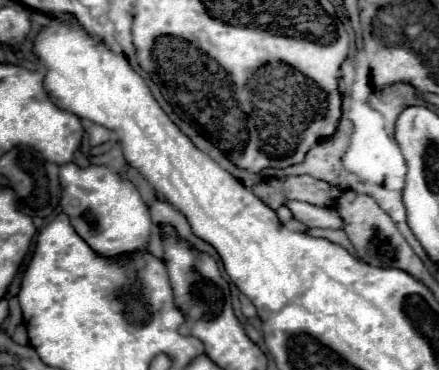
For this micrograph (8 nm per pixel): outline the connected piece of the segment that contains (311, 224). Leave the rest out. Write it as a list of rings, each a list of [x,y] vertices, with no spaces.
[[[288,200],[286,208],[292,216],[308,228],[342,228],[342,218],[332,208],[318,208],[314,204]]]

